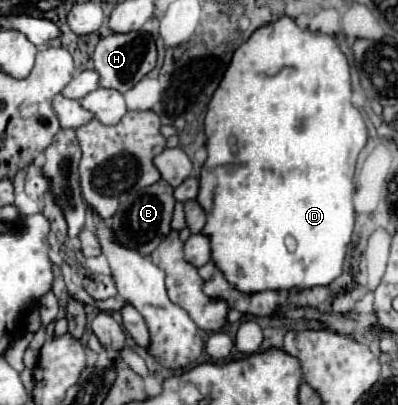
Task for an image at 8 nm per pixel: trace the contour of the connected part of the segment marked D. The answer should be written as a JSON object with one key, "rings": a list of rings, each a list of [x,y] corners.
{"rings":[[[281,17],[267,27],[257,29],[233,55],[231,65],[225,71],[223,81],[219,83],[205,115],[205,135],[207,135],[207,161],[205,169],[217,175],[217,187],[213,193],[213,209],[207,215],[207,225],[203,235],[211,241],[211,259],[219,265],[219,271],[239,289],[241,293],[259,293],[259,291],[303,291],[313,287],[327,287],[343,273],[343,261],[347,247],[353,237],[353,175],[359,151],[367,143],[367,127],[361,113],[351,105],[351,75],[347,57],[339,51],[335,37],[315,35],[311,31],[301,31],[297,23],[289,17]]]}

